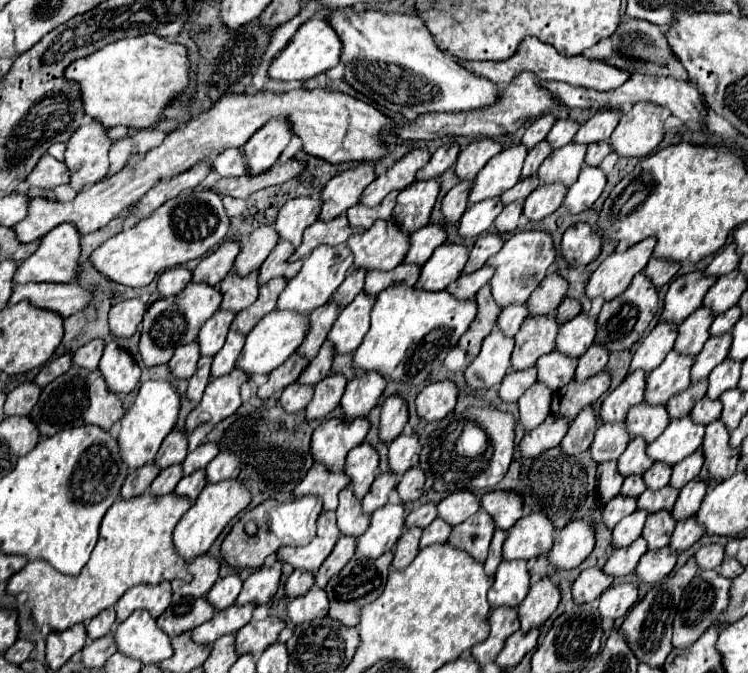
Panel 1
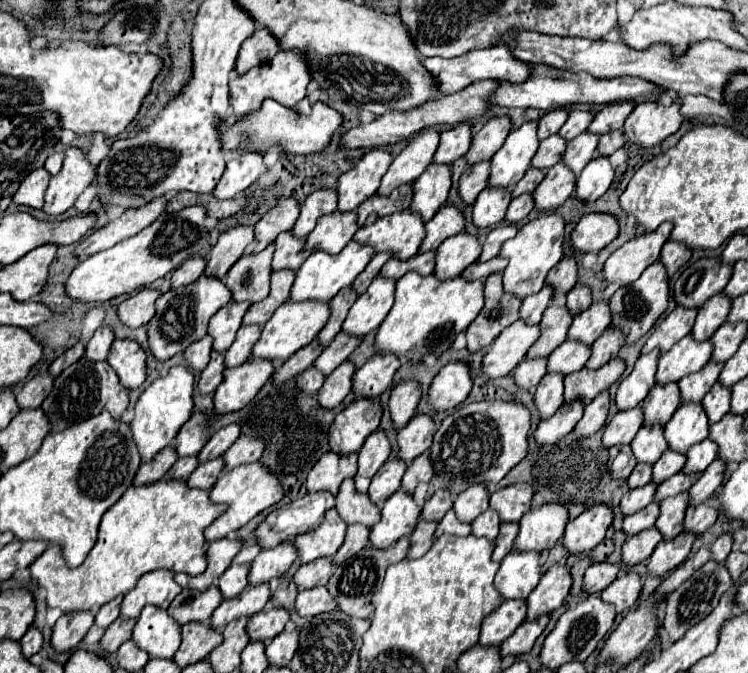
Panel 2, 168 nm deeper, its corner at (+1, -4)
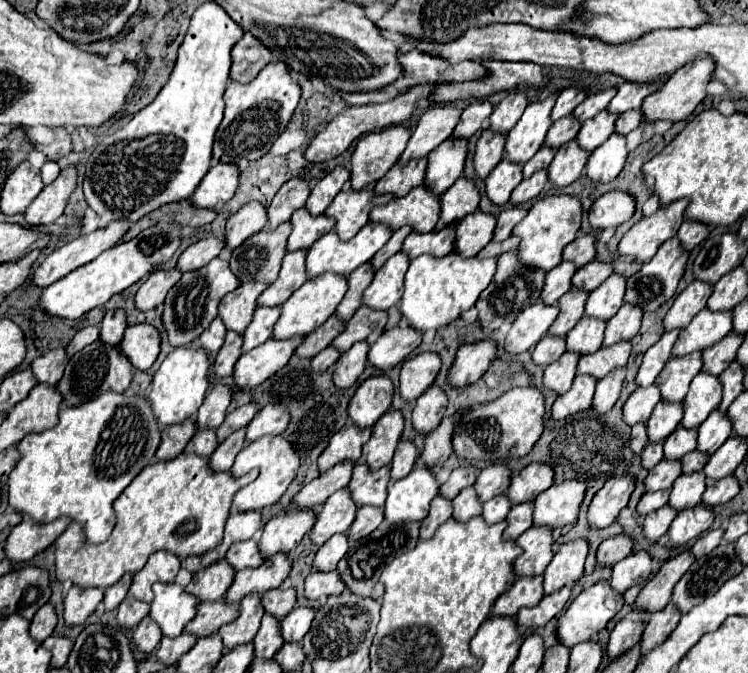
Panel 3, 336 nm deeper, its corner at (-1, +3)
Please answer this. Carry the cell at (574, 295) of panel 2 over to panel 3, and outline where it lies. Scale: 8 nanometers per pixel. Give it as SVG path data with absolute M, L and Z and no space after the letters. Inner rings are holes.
M590 262L586 266L582 266L574 276L572 276L572 286L584 292L592 292L596 290L598 284L602 284L608 276L612 274L612 266L610 264L602 264L602 262Z

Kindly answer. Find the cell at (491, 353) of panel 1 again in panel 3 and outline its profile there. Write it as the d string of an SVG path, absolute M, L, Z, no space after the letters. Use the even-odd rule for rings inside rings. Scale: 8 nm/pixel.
M538 302L526 308L522 314L518 314L516 322L512 324L504 342L504 350L508 354L522 354L530 350L546 334L556 316L558 306L544 306L542 302Z

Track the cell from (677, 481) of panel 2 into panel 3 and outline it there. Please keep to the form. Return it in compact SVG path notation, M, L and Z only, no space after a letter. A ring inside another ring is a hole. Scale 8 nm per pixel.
M694 450L694 452L690 452L690 454L686 454L682 460L680 460L680 464L682 464L682 474L690 474L690 472L700 472L704 466L706 466L706 462L708 462L708 458L706 458L706 454L702 454L702 452L698 452L698 450Z

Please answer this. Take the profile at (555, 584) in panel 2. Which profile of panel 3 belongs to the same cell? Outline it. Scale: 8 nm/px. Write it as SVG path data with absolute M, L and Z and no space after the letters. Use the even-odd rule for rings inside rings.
M576 540L560 544L556 556L544 572L544 594L554 594L560 588L574 584L584 572L584 560L588 554L588 542Z

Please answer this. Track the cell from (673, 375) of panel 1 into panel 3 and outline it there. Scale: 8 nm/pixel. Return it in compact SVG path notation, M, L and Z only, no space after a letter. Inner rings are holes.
M704 308L680 332L680 336L672 348L672 356L682 358L692 352L706 350L706 348L718 344L730 330L732 330L730 312L710 312L708 308Z

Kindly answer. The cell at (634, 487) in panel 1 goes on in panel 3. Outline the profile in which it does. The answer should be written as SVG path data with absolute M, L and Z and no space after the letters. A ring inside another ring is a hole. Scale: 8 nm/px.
M648 444L648 446L642 450L642 468L646 468L646 470L654 468L662 458L664 458L664 454L662 454L662 444Z

